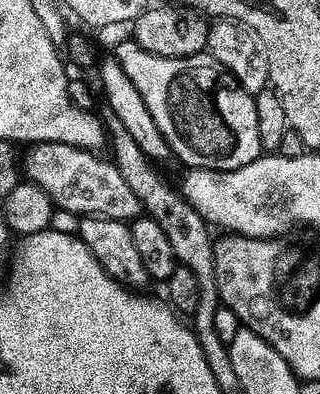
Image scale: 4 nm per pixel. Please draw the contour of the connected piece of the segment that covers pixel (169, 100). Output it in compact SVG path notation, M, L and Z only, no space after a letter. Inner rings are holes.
M118 43L115 59L121 64L143 96L147 110L170 144L174 157L187 164L190 169L205 168L208 171L237 171L249 166L263 155L259 132L253 132L253 109L256 108L255 96L248 93L244 86L235 81L235 116L225 116L227 122L209 122L203 128L203 72L205 54L172 60L147 54L136 44Z

